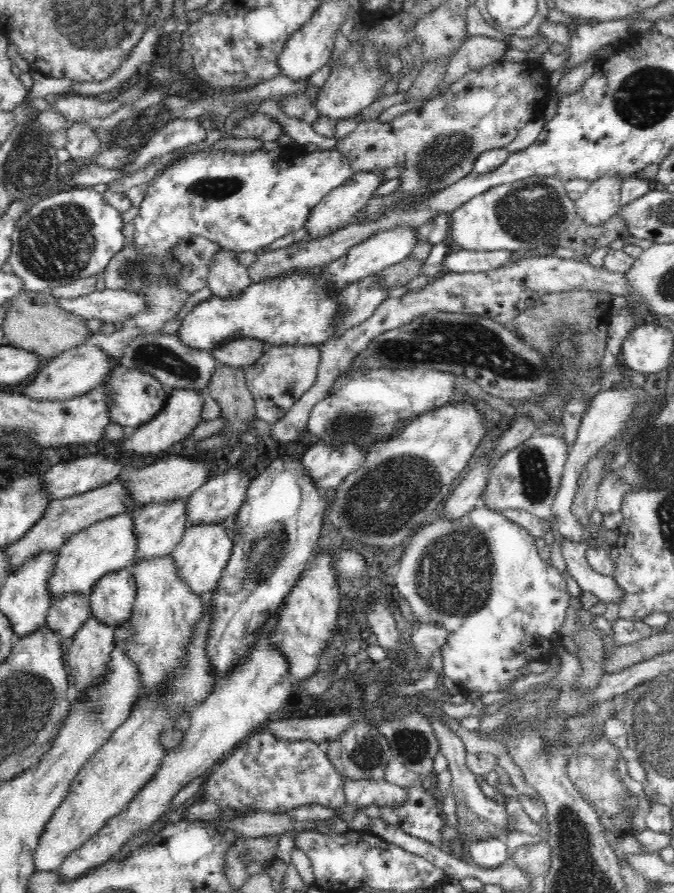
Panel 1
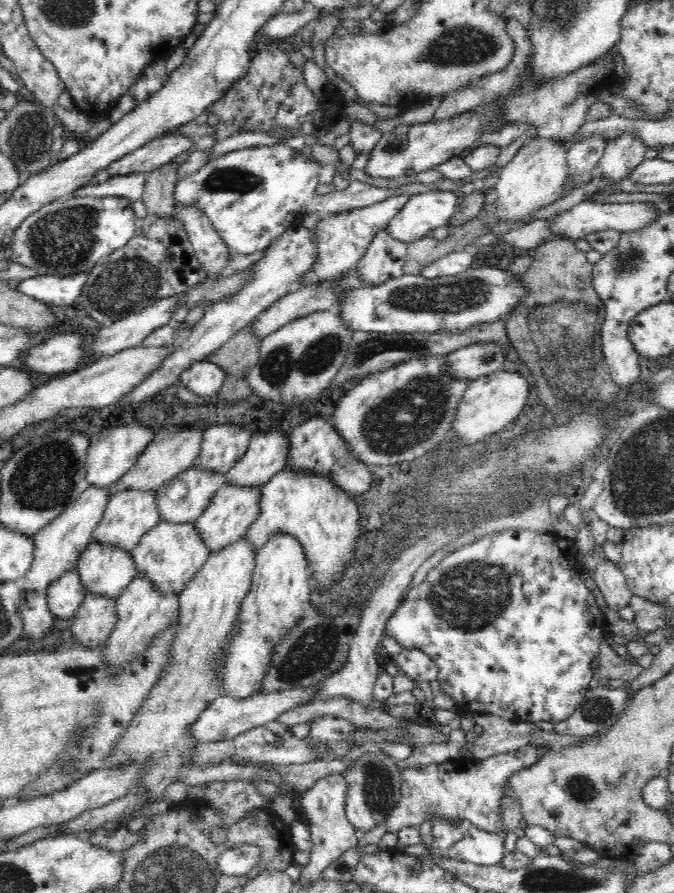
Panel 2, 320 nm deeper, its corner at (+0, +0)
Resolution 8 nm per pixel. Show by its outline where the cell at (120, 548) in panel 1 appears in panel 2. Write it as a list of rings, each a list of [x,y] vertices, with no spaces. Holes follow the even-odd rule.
[[[124,489],[110,497],[108,506],[104,510],[104,516],[102,516],[100,524],[96,526],[91,540],[131,551],[138,546],[142,535],[154,528],[160,521],[161,516],[160,511],[158,511],[158,503],[156,503],[156,491]]]

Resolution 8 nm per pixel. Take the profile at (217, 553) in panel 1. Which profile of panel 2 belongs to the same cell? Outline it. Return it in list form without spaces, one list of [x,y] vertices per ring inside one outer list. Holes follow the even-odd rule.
[[[225,481],[216,491],[210,504],[204,512],[195,520],[194,527],[200,534],[200,539],[208,546],[210,552],[219,551],[236,540],[246,537],[248,528],[254,524],[254,520],[260,516],[260,488],[261,486],[240,486]]]

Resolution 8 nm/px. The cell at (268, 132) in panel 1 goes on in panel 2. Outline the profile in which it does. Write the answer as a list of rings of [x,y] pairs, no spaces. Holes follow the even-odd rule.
[[[166,134],[150,140],[135,152],[122,156],[120,160],[112,162],[106,170],[109,176],[138,174],[138,172],[152,172],[156,168],[172,163],[177,156],[187,152],[195,146],[196,141],[190,141],[183,135]]]

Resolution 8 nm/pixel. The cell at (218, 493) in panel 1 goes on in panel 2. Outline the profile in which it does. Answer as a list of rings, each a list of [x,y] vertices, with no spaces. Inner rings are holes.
[[[282,430],[254,433],[248,450],[236,466],[224,474],[224,480],[240,486],[262,486],[288,464],[290,439]]]

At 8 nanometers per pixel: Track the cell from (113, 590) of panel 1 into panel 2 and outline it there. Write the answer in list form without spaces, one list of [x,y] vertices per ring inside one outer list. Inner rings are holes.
[[[91,540],[80,553],[76,572],[87,591],[117,599],[134,580],[136,566],[131,551]]]

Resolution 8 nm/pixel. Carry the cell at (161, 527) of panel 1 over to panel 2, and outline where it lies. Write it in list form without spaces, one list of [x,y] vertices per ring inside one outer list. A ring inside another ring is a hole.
[[[190,467],[182,471],[178,476],[167,480],[156,491],[156,503],[158,503],[161,520],[169,523],[195,522],[224,483],[224,473],[208,471],[200,467]]]

